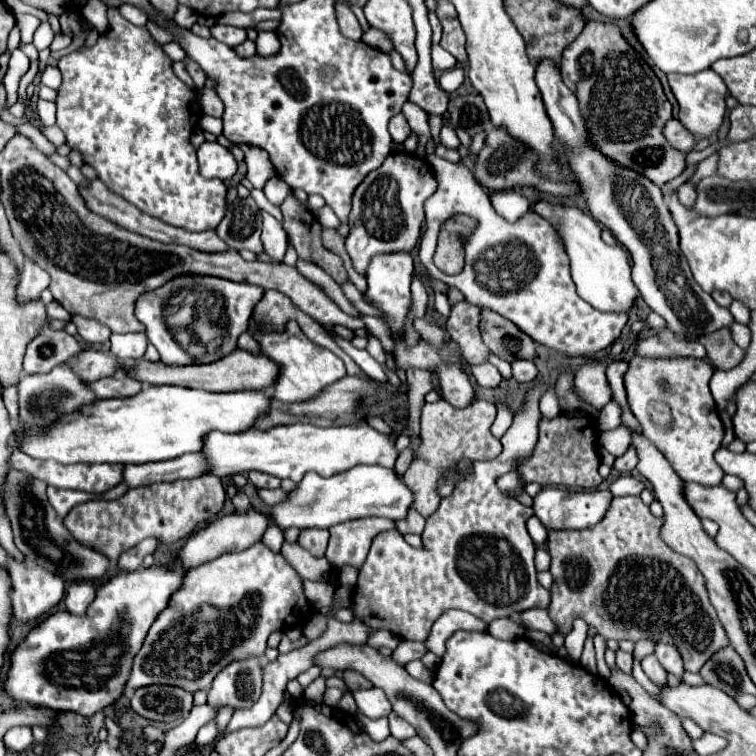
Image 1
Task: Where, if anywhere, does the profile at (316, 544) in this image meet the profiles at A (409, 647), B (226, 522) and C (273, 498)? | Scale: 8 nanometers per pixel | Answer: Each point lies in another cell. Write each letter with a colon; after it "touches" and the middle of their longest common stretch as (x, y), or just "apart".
A: apart
B: apart
C: apart

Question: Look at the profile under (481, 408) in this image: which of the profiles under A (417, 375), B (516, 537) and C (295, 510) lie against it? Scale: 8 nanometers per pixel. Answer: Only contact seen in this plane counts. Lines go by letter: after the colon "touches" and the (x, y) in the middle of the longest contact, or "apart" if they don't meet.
A: touches (420, 418)
B: touches (494, 456)
C: touches (409, 488)

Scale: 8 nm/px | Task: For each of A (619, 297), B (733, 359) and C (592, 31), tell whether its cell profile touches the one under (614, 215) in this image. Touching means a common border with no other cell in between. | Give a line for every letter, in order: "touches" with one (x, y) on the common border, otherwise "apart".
A: touches (630, 266)
B: touches (712, 332)
C: touches (590, 141)

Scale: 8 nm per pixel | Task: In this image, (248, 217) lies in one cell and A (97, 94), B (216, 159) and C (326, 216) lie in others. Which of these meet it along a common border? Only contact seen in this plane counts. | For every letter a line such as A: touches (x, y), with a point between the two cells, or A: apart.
A: touches (222, 218)
B: apart
C: apart

